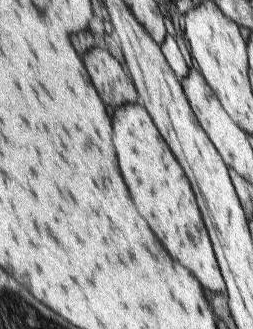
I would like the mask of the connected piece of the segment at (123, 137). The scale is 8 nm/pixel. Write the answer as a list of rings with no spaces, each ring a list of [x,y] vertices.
[[[126,103],[114,110],[114,143],[118,143],[118,159],[122,159],[126,183],[130,183],[130,191],[134,191],[134,203],[138,203],[142,217],[150,219],[150,227],[158,231],[158,239],[166,243],[166,251],[202,279],[206,289],[218,295],[226,293],[192,186],[143,104]]]

